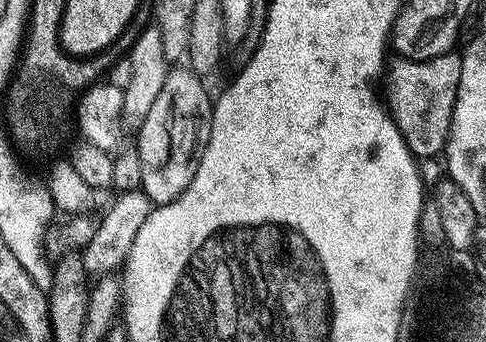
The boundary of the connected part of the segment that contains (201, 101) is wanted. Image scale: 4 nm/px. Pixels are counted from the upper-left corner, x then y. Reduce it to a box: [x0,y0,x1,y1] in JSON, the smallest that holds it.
[137,68,213,206]

